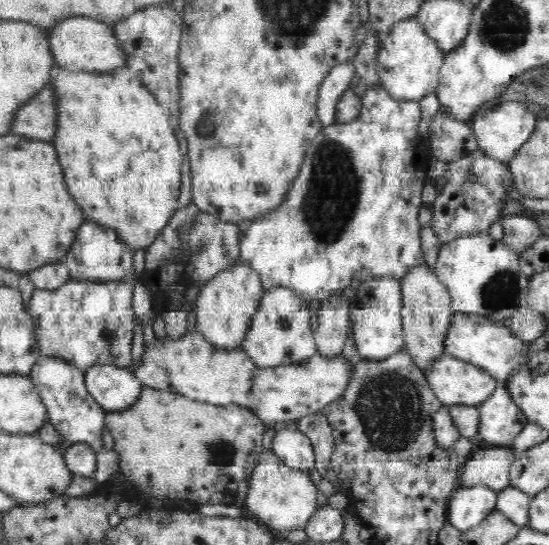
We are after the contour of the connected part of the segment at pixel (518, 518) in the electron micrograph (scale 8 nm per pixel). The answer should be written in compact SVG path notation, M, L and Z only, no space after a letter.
M509 486L498 492L496 509L522 529L528 524L531 500L532 496Z

